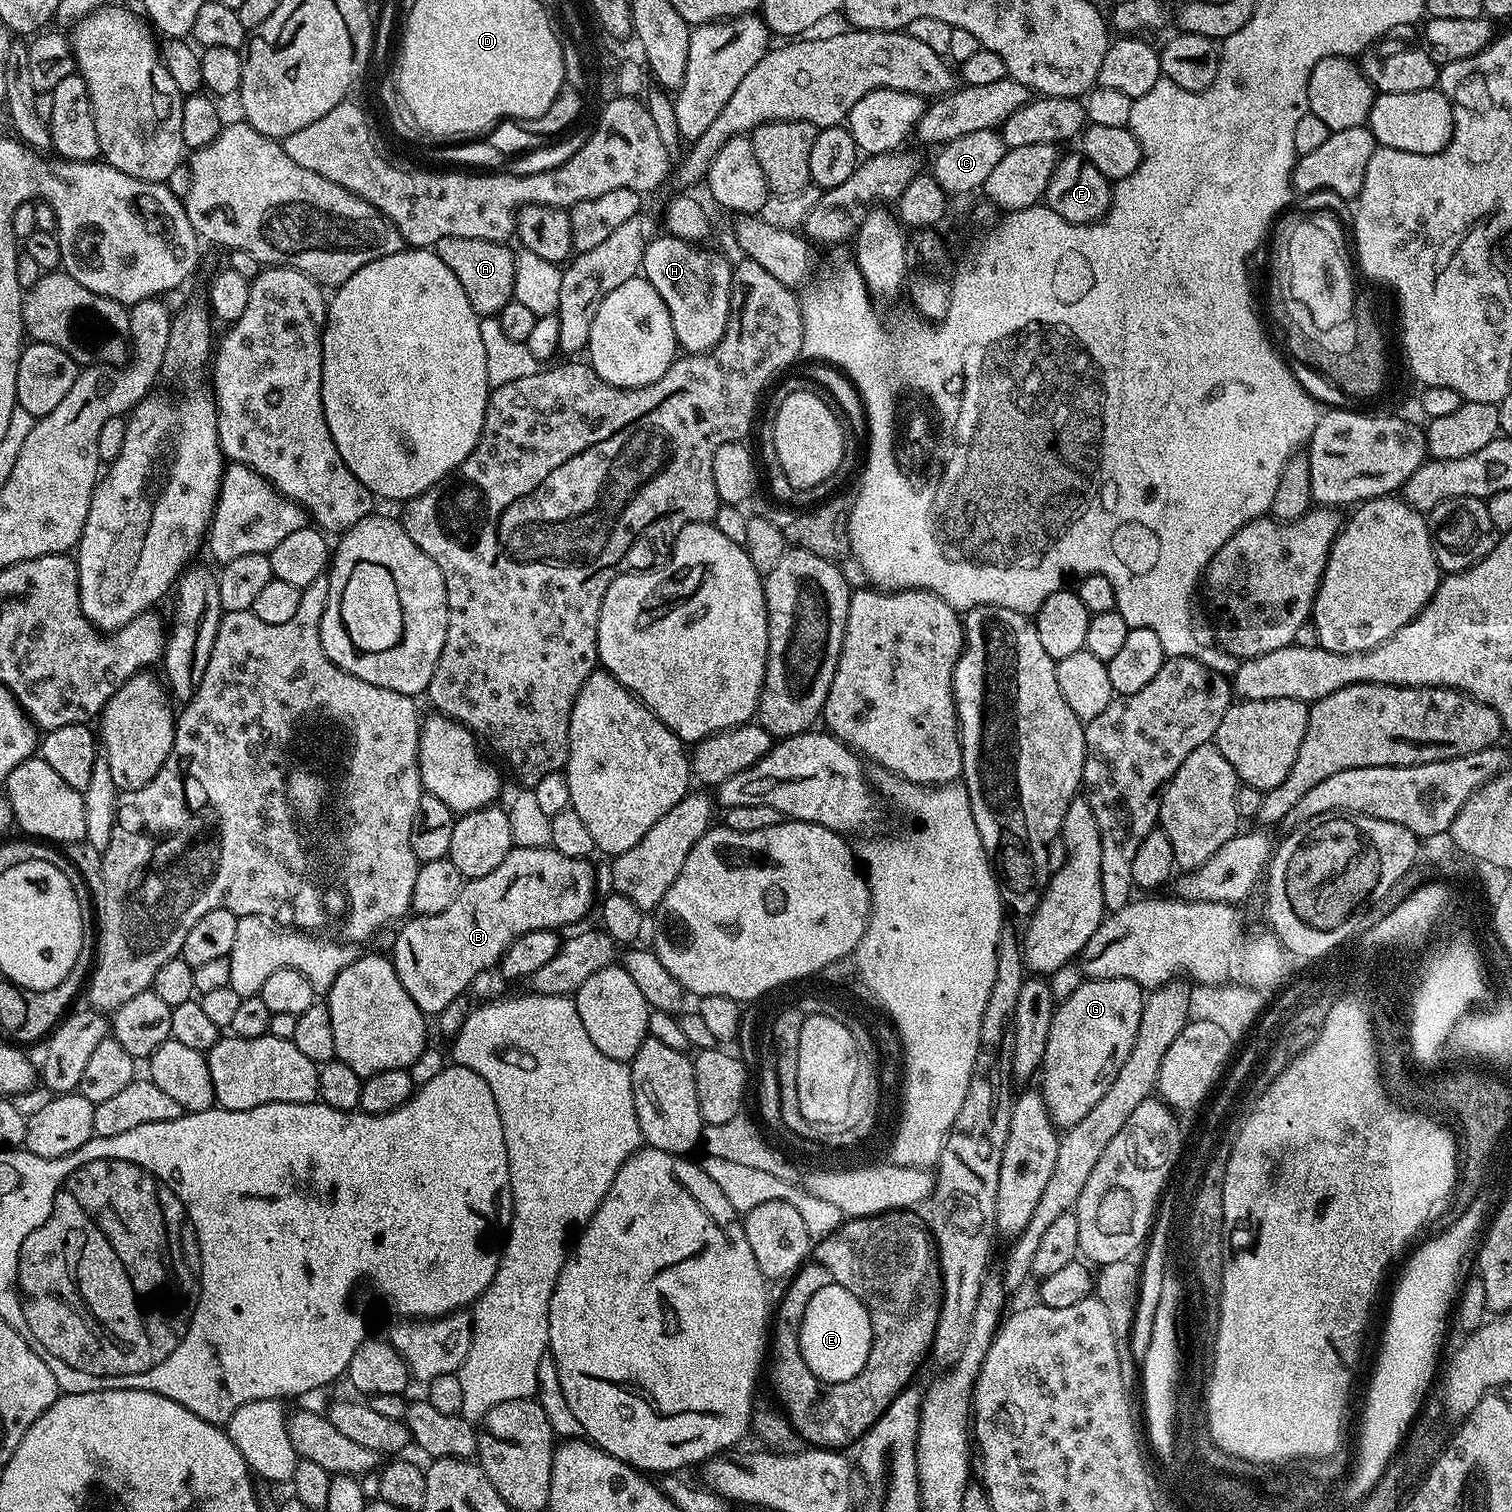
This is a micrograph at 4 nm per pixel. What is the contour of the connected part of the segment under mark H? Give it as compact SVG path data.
M669 234L662 236L654 241L651 239L645 245L640 270L644 279L654 286L654 290L658 291L659 297L666 303L677 345L685 353L700 355L712 349L725 332L725 324L729 318L729 298L732 296L733 267L720 253L704 248L706 246L686 242Z

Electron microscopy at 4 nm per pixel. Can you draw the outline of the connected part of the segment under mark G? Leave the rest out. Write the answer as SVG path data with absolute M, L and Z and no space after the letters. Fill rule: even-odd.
M1126 978L1085 979L1084 984L1078 986L1078 990L1074 990L1074 994L1070 994L1070 998L1057 1003L1054 1022L1050 1022L1050 1038L1046 1038L1046 1054L1044 1055L1044 1063L1042 1065L1042 1077L1044 1076L1042 1095L1048 1107L1052 1123L1056 1125L1057 1129L1067 1130L1078 1122L1082 1122L1082 1118L1086 1118L1086 1114L1090 1114L1090 1110L1094 1110L1096 1103L1102 1099L1102 1094L1106 1094L1106 1090L1110 1090L1110 1082L1114 1082L1114 1078L1118 1078L1118 1070L1122 1070L1122 1062L1126 1062L1126 1058L1130 1054L1130 1046L1134 1046L1134 1038L1138 1034L1138 1026L1140 1025L1142 1010L1144 1009L1144 997L1145 993L1140 985L1133 980L1127 980Z

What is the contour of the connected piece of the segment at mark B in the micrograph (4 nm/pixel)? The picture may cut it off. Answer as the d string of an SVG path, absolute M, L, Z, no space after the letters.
M551 846L547 848L513 847L502 858L502 862L490 874L482 878L467 881L460 889L454 902L446 906L438 914L429 916L413 915L399 925L400 933L392 944L390 959L398 974L398 982L406 989L406 994L414 998L414 1002L425 1014L435 1014L446 1010L454 998L465 995L475 976L483 974L487 968L495 969L499 965L502 954L522 934L530 934L530 930L551 928L564 930L567 924L576 924L588 911L593 911L597 899L598 885L596 868L588 865L587 859L566 858L566 854L558 854Z

